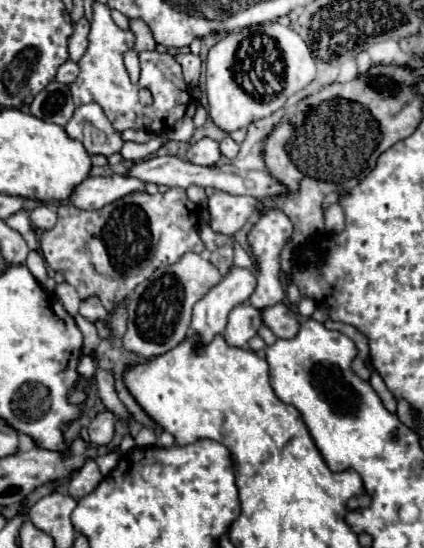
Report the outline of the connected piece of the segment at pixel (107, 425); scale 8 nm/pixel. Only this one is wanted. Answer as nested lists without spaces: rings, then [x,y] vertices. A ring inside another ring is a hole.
[[[100,412],[88,426],[88,434],[90,434],[90,442],[94,446],[106,446],[110,444],[112,436],[114,436],[114,414],[112,412]]]

